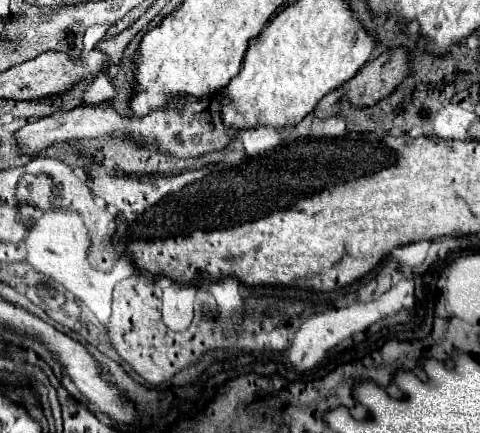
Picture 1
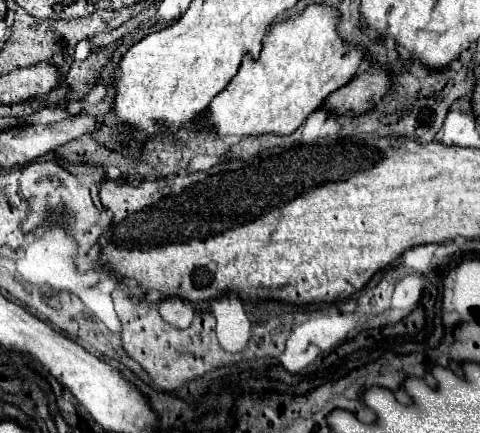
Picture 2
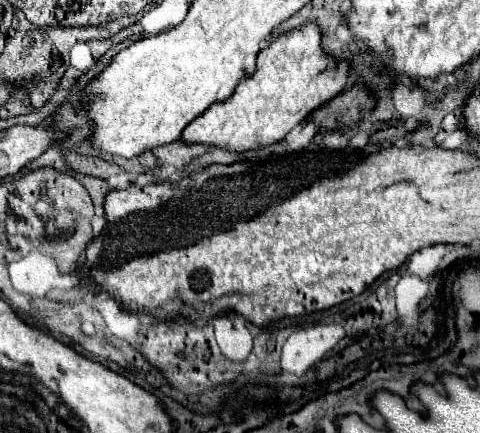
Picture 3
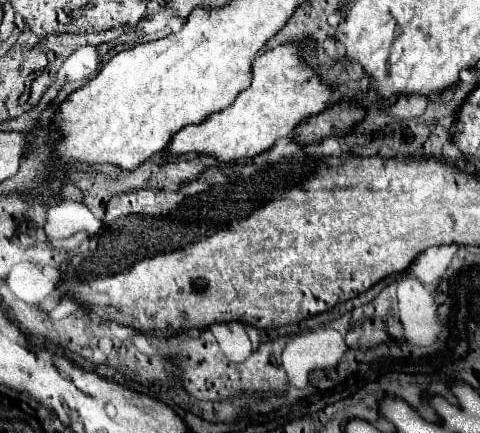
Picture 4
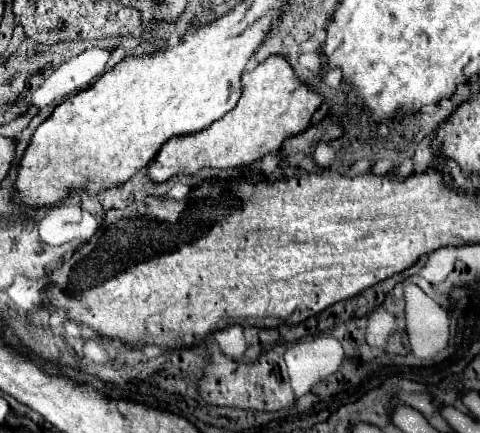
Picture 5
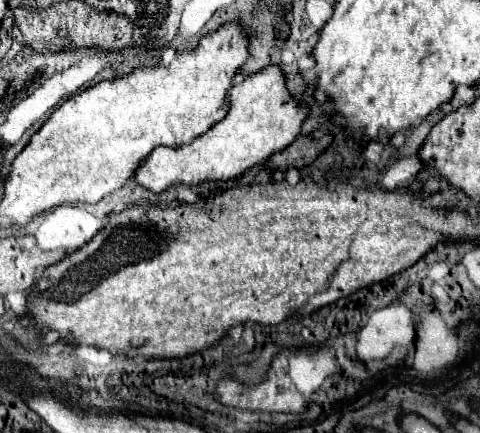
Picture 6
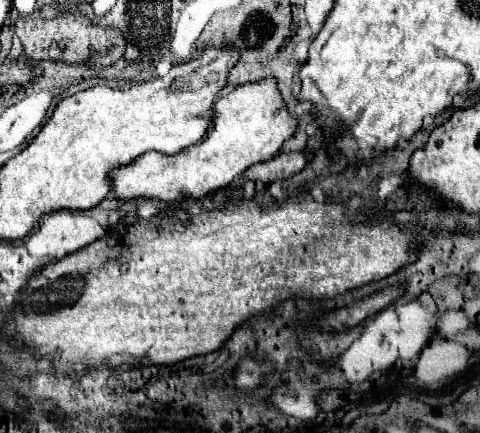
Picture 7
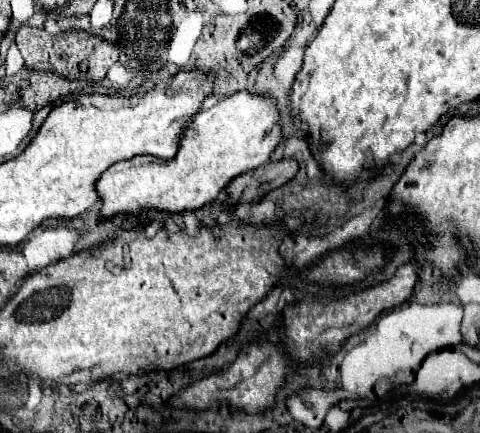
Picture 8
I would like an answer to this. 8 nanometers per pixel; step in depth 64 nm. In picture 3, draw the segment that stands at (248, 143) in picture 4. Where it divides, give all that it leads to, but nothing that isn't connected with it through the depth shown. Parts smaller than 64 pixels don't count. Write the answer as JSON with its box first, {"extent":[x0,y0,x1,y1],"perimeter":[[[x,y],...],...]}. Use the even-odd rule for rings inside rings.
{"extent":[180,24,348,152],"perimeter":[[[306,24],[302,28],[296,28],[292,32],[286,32],[278,36],[276,40],[270,40],[268,46],[264,46],[256,58],[256,72],[252,78],[244,80],[240,88],[236,88],[236,96],[228,100],[228,104],[216,104],[216,108],[208,108],[204,116],[198,116],[184,128],[180,140],[184,144],[204,144],[204,146],[216,146],[226,152],[248,152],[248,150],[260,150],[264,146],[270,146],[274,142],[280,142],[296,124],[300,124],[310,112],[318,110],[322,104],[332,100],[336,94],[340,94],[348,80],[348,64],[338,62],[332,56],[326,56],[320,48],[320,30],[316,24]]]}

